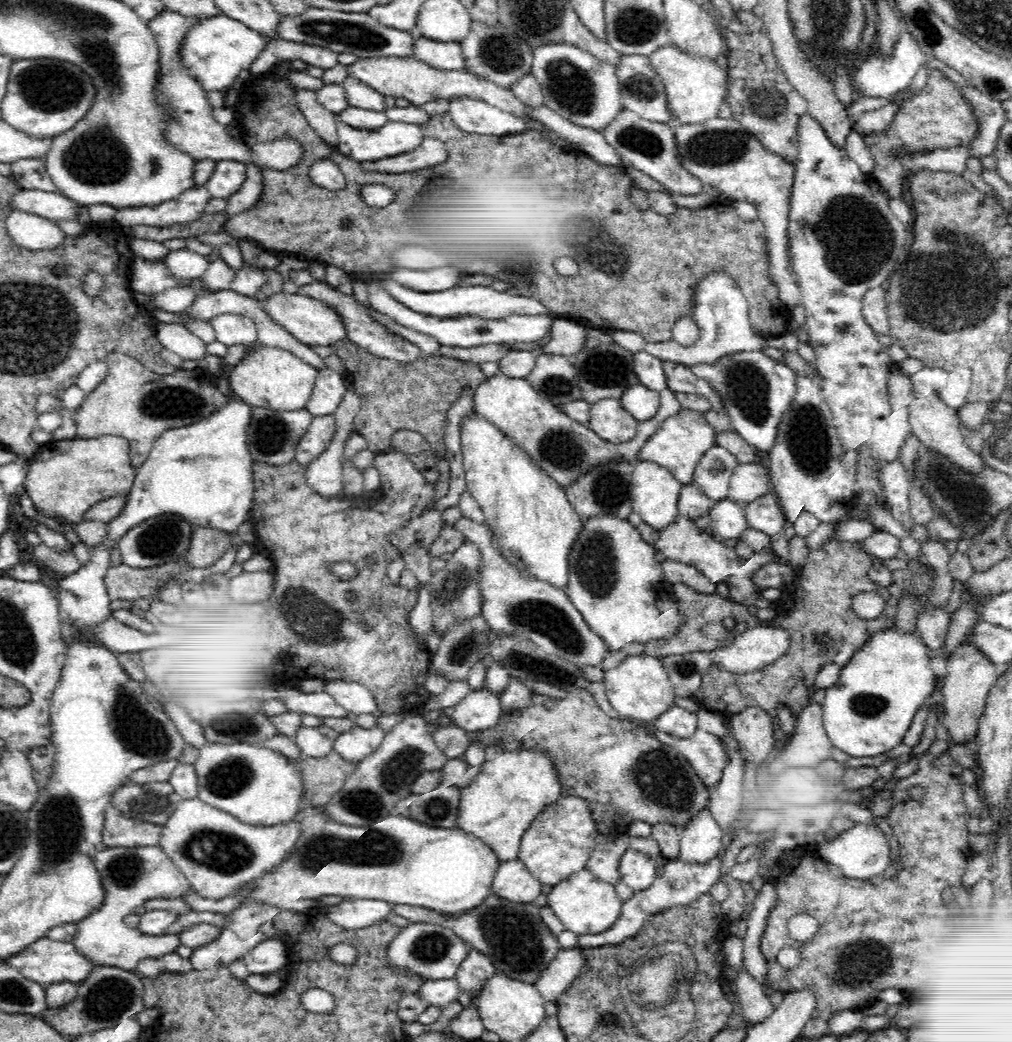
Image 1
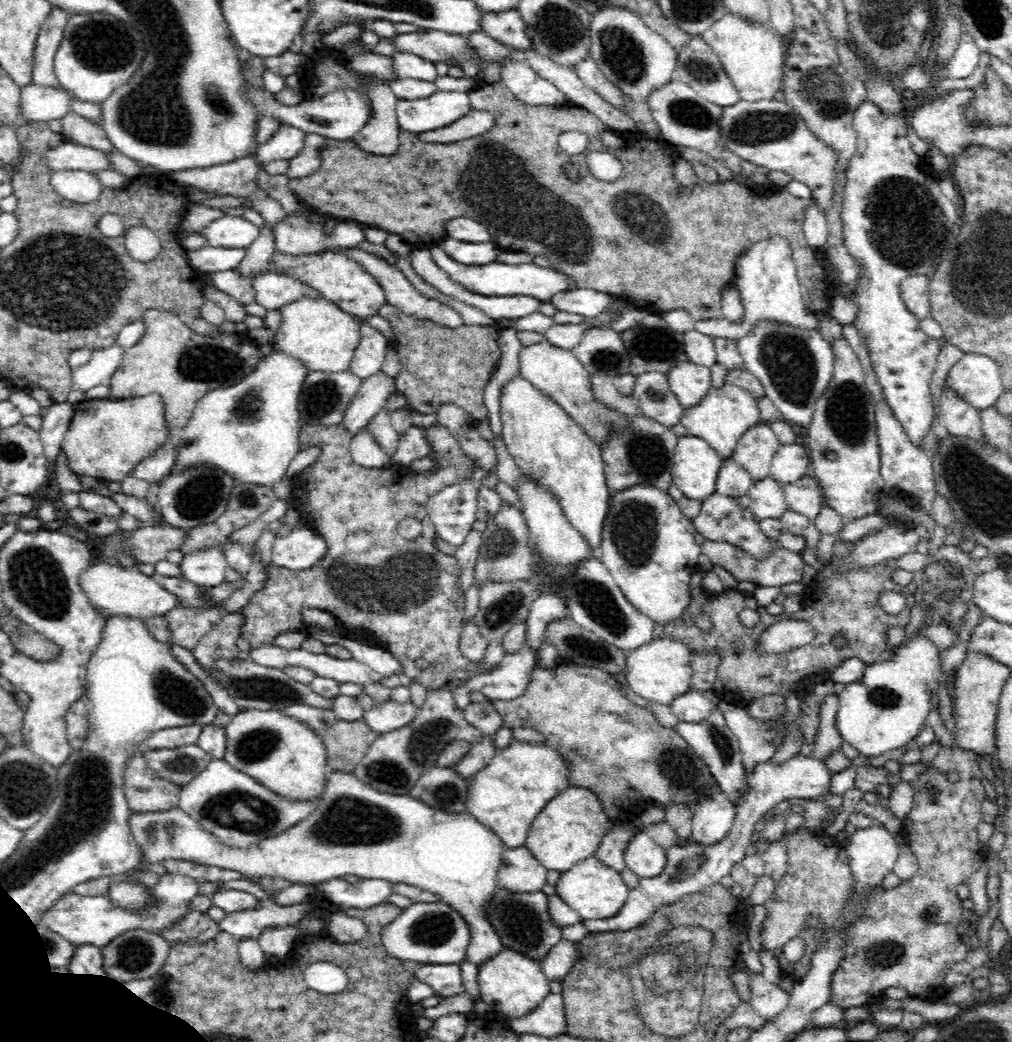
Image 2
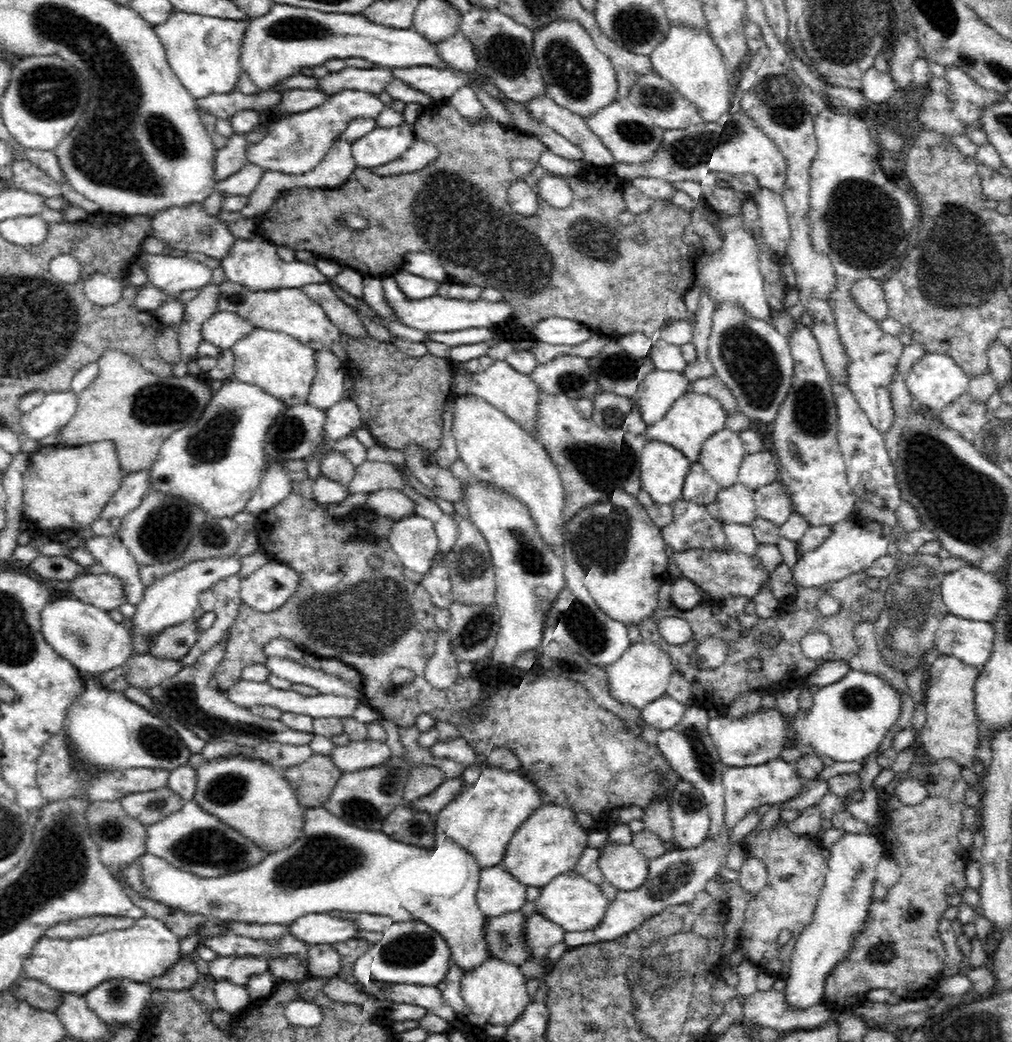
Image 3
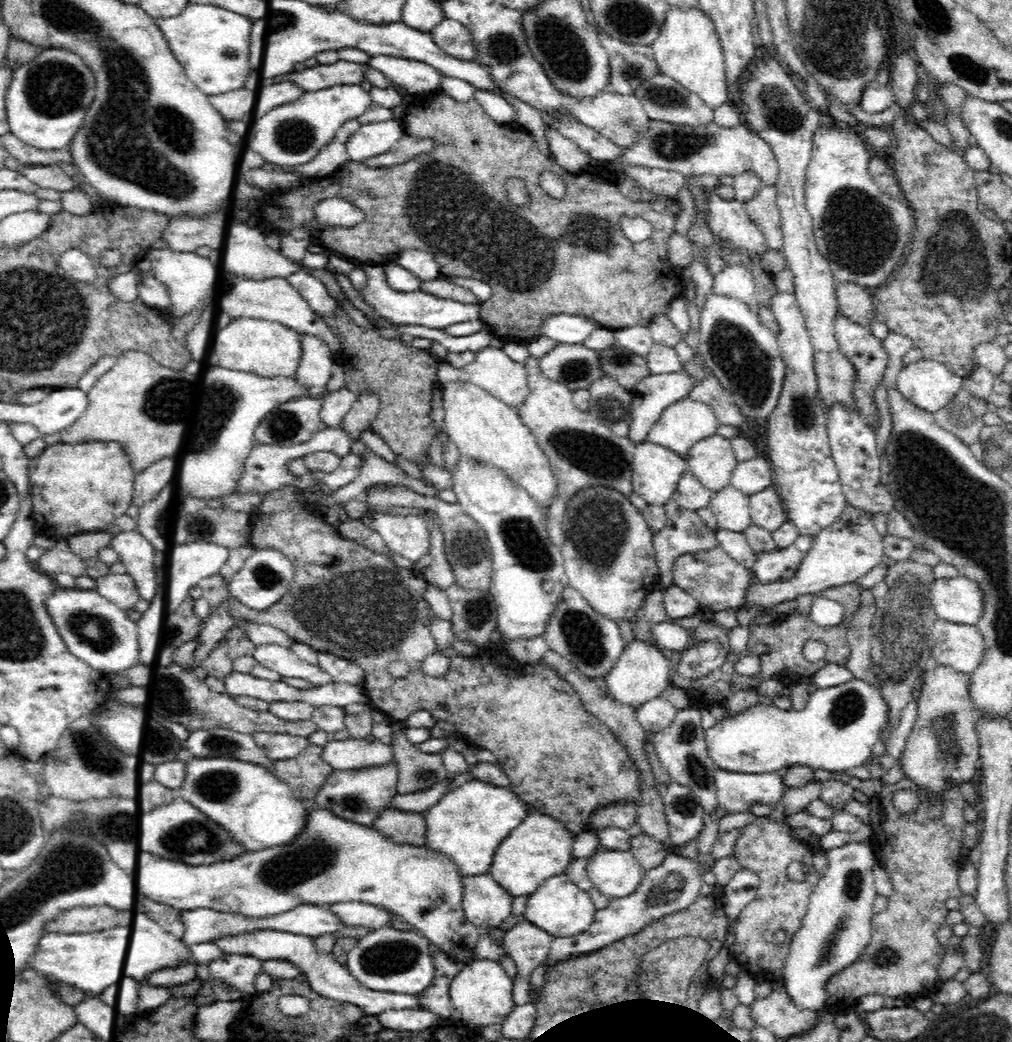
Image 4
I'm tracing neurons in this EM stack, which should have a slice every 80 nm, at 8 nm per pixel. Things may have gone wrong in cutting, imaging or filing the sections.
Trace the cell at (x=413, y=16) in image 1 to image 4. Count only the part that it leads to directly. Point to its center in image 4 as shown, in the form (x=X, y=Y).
(x=380, y=7)

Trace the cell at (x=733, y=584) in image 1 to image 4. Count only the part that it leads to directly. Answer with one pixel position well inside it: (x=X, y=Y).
(x=685, y=533)

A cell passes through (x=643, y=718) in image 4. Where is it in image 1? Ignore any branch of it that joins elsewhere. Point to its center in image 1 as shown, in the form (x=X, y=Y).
(x=679, y=723)

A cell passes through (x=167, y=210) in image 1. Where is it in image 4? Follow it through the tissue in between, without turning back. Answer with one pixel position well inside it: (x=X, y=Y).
(x=184, y=234)

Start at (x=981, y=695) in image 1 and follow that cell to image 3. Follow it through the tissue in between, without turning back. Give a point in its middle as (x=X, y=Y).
(x=952, y=732)

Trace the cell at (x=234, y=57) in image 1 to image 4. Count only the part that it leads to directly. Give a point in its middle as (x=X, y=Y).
(x=211, y=42)

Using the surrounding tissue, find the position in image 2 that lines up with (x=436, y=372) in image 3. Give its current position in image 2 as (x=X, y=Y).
(x=477, y=341)

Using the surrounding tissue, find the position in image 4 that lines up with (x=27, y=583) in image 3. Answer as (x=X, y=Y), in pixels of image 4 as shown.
(x=41, y=578)

